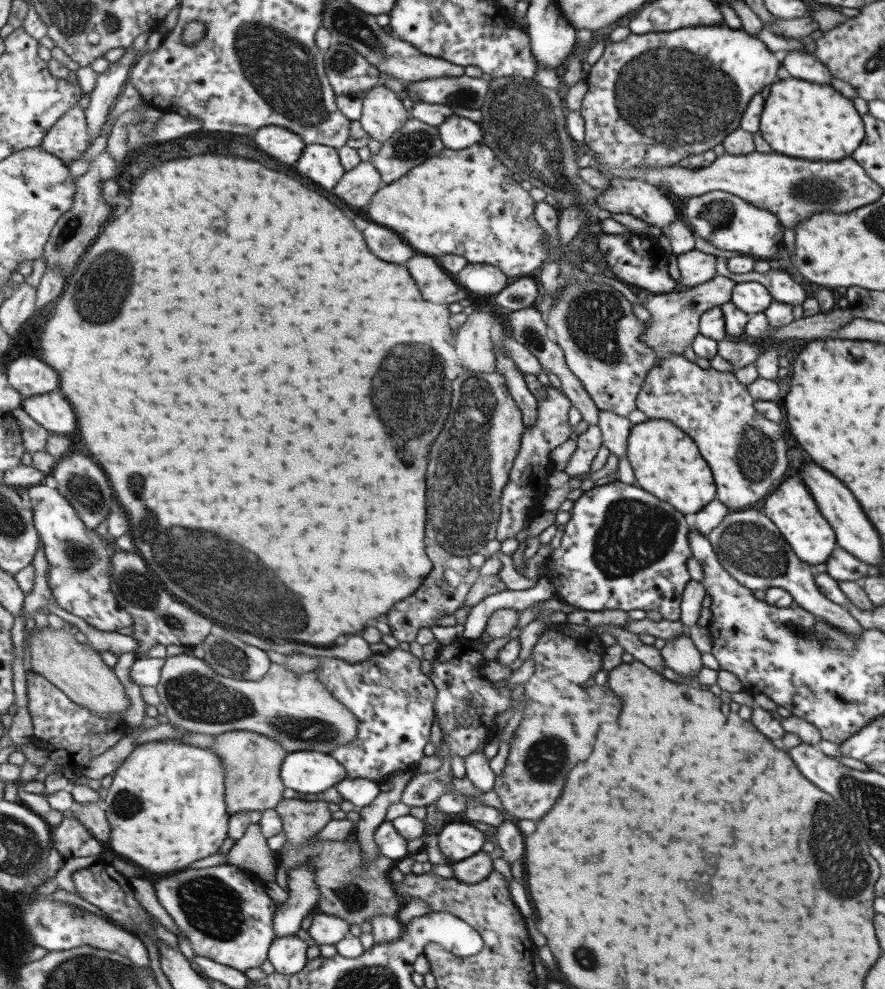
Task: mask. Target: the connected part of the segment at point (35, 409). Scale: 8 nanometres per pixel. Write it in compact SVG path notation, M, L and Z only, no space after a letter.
M61 390L24 399L22 408L52 434L69 435L77 430L77 416Z

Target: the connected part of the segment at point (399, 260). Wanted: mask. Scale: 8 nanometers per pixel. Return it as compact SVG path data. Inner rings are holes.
M371 222L365 230L365 240L369 240L369 248L373 248L373 252L377 252L381 260L389 260L395 264L407 266L407 262L417 254L409 244L403 242L399 234L381 224Z

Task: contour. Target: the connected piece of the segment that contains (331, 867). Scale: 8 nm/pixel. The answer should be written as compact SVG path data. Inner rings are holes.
M283 799L276 806L284 824L286 851L277 853L276 863L282 880L291 876L291 872L299 866L315 868L315 882L319 888L319 903L314 913L325 913L345 919L349 926L360 926L363 922L371 922L387 915L397 917L403 908L403 902L396 896L391 872L396 869L397 860L378 856L375 861L365 863L362 858L362 846L358 839L353 843L345 840L322 840L309 843L309 838L321 832L331 820L333 814L329 810L329 803L320 801L303 801L300 799Z

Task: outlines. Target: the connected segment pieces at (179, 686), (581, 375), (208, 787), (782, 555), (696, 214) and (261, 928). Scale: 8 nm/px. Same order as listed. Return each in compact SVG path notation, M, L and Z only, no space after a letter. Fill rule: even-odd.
M181 654L166 659L161 682L156 688L170 722L190 733L219 735L232 730L260 732L279 741L289 752L311 750L324 753L335 752L340 746L353 742L360 734L358 716L333 696L316 672L298 673L273 664L263 680L235 680L214 672L204 659Z
M589 279L571 281L558 292L544 319L555 334L554 343L562 350L567 368L577 377L597 410L613 412L623 418L627 418L631 411L636 410L637 392L641 389L645 375L656 361L654 351L638 339L638 336L642 335L644 324L633 315L631 303L621 292L607 284Z
M174 739L156 740L145 743L141 746L137 746L132 752L132 755L114 772L113 781L108 788L103 800L105 805L109 822L113 826L111 831L111 838L106 843L106 847L111 850L114 855L119 856L127 861L127 858L131 862L137 862L137 864L143 864L143 868L151 870L151 872L157 872L157 874L169 874L169 872L175 872L175 870L181 870L197 860L203 860L207 856L216 855L221 846L225 844L225 840L230 838L230 819L232 818L229 809L228 802L226 800L226 768L224 760L213 750L209 748L199 748L199 746L193 746L187 742Z
M757 510L731 511L722 522L707 533L706 537L713 547L719 564L741 586L751 591L764 591L771 587L782 588L792 596L794 605L804 608L823 622L840 628L851 638L860 638L864 628L847 609L831 602L817 590L813 582L813 566L801 562L789 550L790 546L767 516Z
M711 191L688 198L682 209L682 217L694 235L707 240L719 250L733 250L751 258L769 260L784 246L784 227L774 214L728 192Z
M224 864L201 870L187 870L173 878L165 878L155 885L155 890L160 905L172 917L180 933L190 941L195 954L246 973L250 968L263 966L277 939L273 922L276 922L276 912L283 904L277 903L277 900L267 894L267 886L269 880L261 879L237 866Z

